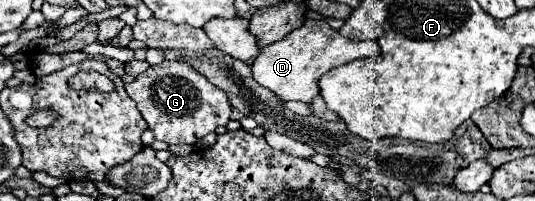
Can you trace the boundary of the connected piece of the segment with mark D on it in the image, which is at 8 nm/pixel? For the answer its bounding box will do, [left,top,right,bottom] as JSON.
[252,19,380,103]

